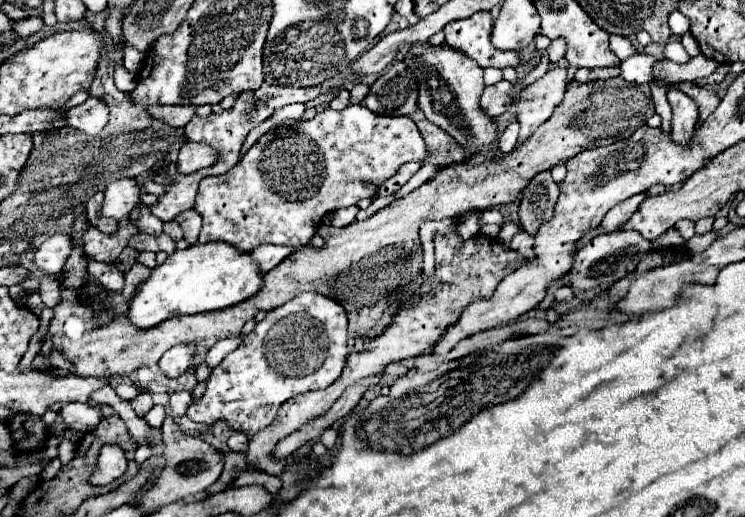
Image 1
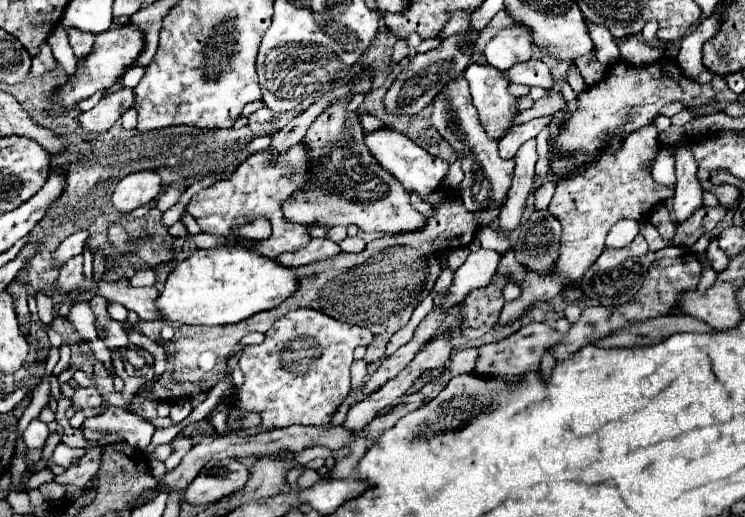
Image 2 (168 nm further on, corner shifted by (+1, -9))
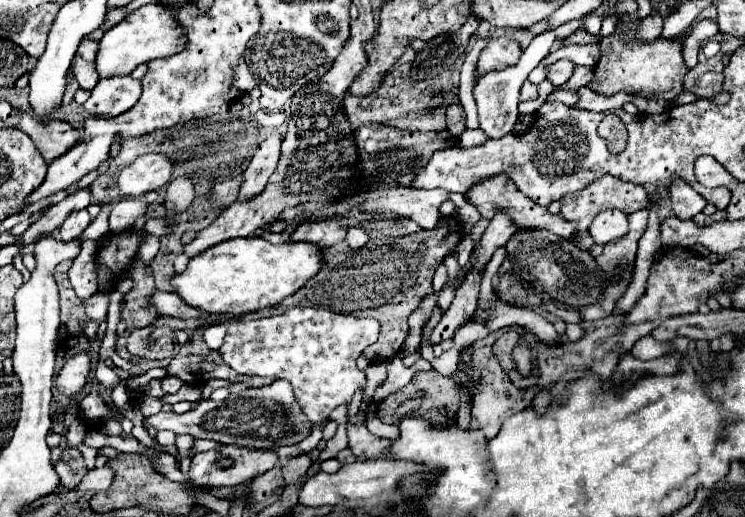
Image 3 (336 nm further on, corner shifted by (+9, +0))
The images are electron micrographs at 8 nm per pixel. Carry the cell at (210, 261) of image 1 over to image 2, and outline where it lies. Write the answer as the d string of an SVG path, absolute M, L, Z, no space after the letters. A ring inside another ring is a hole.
M219 246L197 250L175 264L155 306L163 320L181 324L235 324L261 310L279 306L297 290L297 276L271 258L257 256L243 246Z

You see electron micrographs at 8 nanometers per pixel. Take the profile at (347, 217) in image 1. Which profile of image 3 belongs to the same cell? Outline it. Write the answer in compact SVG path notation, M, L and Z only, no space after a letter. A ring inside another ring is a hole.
M351 227L349 233L347 233L347 239L345 239L345 241L349 243L351 249L361 249L361 247L369 241L369 235L367 235L363 229L355 229L355 227Z

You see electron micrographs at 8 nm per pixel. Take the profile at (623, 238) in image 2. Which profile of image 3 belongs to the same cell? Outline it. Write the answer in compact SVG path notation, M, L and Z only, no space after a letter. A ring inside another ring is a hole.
M607 209L593 219L593 223L589 225L589 233L599 245L619 239L627 233L627 215L617 209Z

